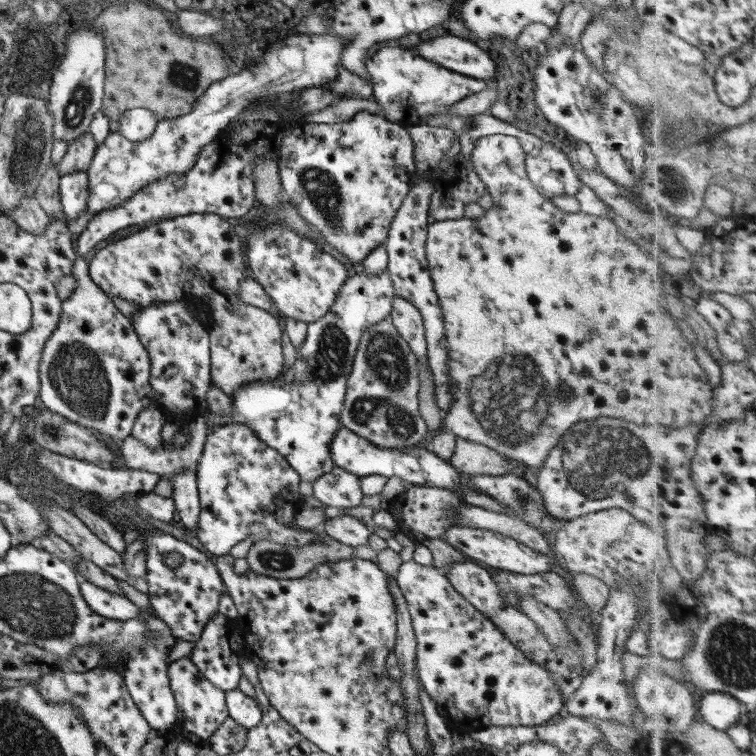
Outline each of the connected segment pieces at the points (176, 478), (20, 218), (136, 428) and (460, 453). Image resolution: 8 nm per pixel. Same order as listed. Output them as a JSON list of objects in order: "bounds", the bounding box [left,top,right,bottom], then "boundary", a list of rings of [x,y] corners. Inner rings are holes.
[{"bounds":[166,469,201,533],"boundary":[[[192,469],[166,478],[172,480],[175,510],[191,533],[198,526],[201,505],[197,489],[197,474]]]},{"bounds":[8,197,50,234],"boundary":[[[35,197],[23,198],[20,200],[20,206],[16,206],[16,210],[8,212],[8,216],[16,222],[16,224],[30,232],[30,234],[44,234],[44,230],[50,224],[50,217],[42,210],[41,205]]]},{"bounds":[131,405,165,448],"boundary":[[[150,405],[138,413],[131,434],[140,442],[144,442],[147,448],[157,448],[162,445],[161,433],[165,422],[162,410]]]},{"bounds":[448,437,512,477],"boundary":[[[459,437],[455,443],[454,455],[448,462],[466,477],[503,476],[512,471],[509,460],[501,458],[494,450]]]}]

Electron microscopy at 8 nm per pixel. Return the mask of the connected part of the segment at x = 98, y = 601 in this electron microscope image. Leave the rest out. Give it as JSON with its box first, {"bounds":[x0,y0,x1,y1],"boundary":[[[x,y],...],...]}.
{"bounds":[80,580,143,621],"boundary":[[[88,580],[80,582],[80,593],[89,608],[99,616],[115,621],[136,620],[136,618],[141,620],[140,612],[143,609],[125,596],[108,592]]]}

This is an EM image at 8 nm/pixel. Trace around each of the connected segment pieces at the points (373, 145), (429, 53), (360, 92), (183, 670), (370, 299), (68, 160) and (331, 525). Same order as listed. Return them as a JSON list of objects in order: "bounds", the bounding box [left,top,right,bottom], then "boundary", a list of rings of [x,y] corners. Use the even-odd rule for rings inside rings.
[{"bounds":[277,110,419,267],"boundary":[[[362,110],[349,121],[338,124],[307,123],[303,120],[279,143],[277,166],[286,200],[296,206],[298,214],[312,224],[309,228],[322,236],[326,244],[334,246],[348,262],[359,267],[366,256],[388,238],[392,219],[419,178],[414,165],[414,143],[408,134],[408,127]]]},{"bounds":[414,36,496,83],"boundary":[[[442,36],[432,42],[424,42],[414,51],[445,69],[491,83],[496,76],[496,62],[476,43],[458,36]]]},{"bounds":[320,64,373,99],"boundary":[[[339,64],[336,81],[330,81],[320,88],[333,93],[336,97],[347,97],[348,99],[373,99],[373,85],[368,79],[348,71]]]},{"bounds":[167,656,229,740],"boundary":[[[188,656],[171,662],[167,674],[177,704],[176,717],[180,726],[201,739],[209,740],[216,729],[229,718],[225,690],[210,682]]]},{"bounds":[203,269,395,484],"boundary":[[[358,269],[355,275],[344,281],[332,308],[321,319],[307,325],[307,336],[300,344],[300,348],[296,348],[299,365],[289,368],[286,372],[282,370],[280,376],[274,378],[272,382],[250,382],[242,386],[235,393],[230,394],[232,417],[219,416],[214,411],[206,411],[203,414],[206,422],[212,421],[218,426],[242,423],[250,427],[261,442],[276,450],[291,465],[302,481],[313,484],[320,476],[334,468],[330,459],[329,445],[341,426],[340,412],[345,403],[346,381],[352,372],[362,334],[368,326],[374,326],[376,322],[382,322],[384,318],[391,316],[395,296],[388,270],[382,270],[380,274],[364,274],[361,269]]]},{"bounds":[58,132,97,175],"boundary":[[[84,132],[82,136],[78,136],[76,140],[70,143],[67,151],[58,164],[59,172],[62,175],[86,171],[92,158],[94,158],[97,148],[96,140],[90,132]]]},{"bounds":[323,515,372,547],"boundary":[[[347,515],[336,516],[325,521],[323,530],[330,537],[351,547],[368,544],[368,538],[372,534],[364,522]]]}]

